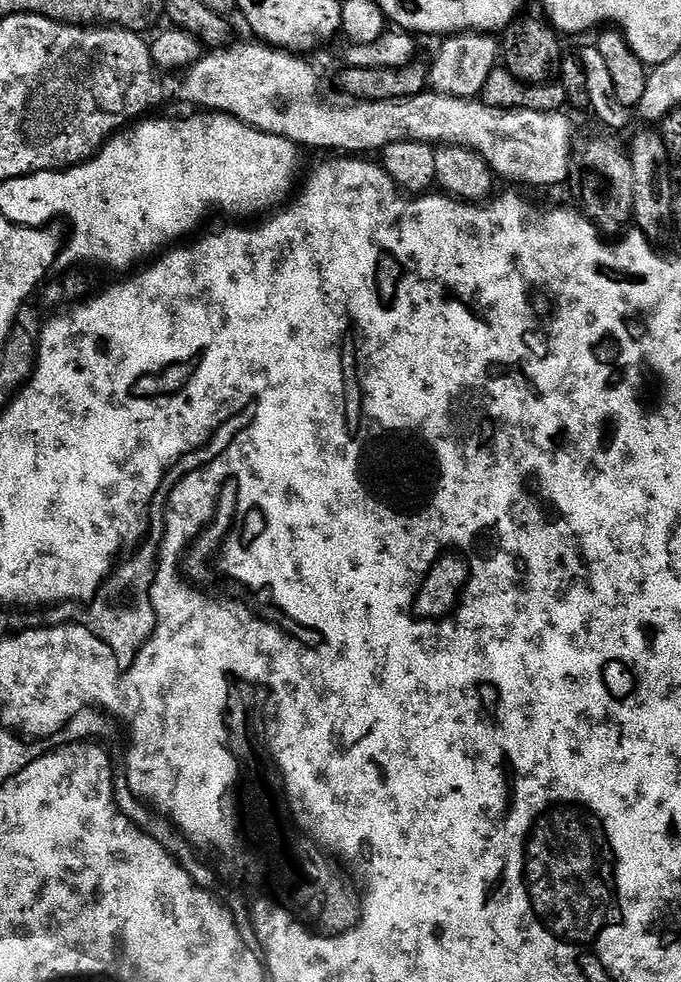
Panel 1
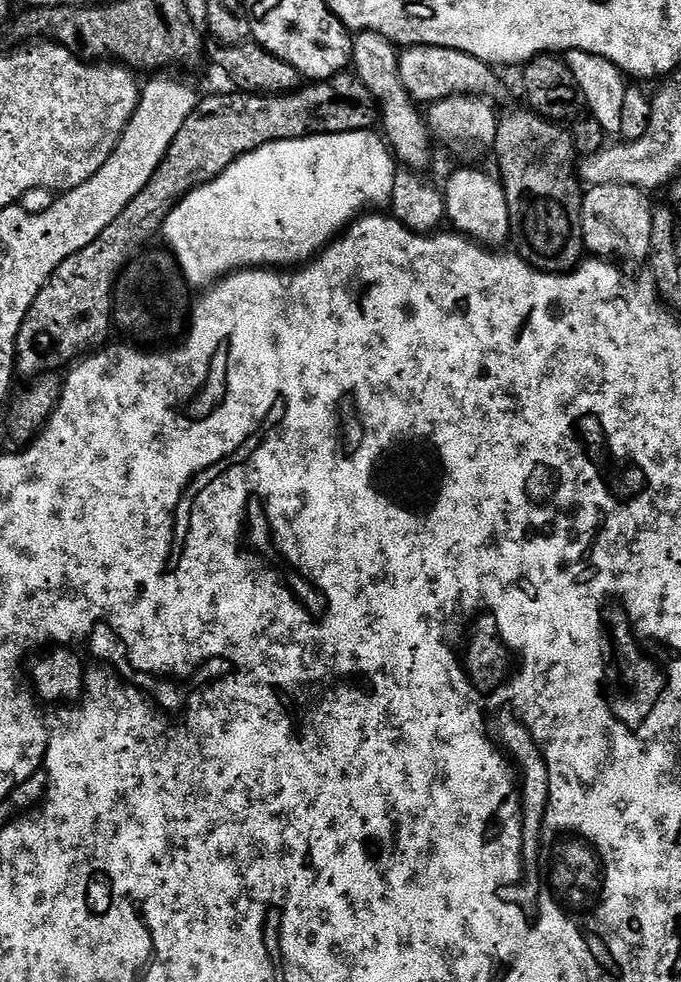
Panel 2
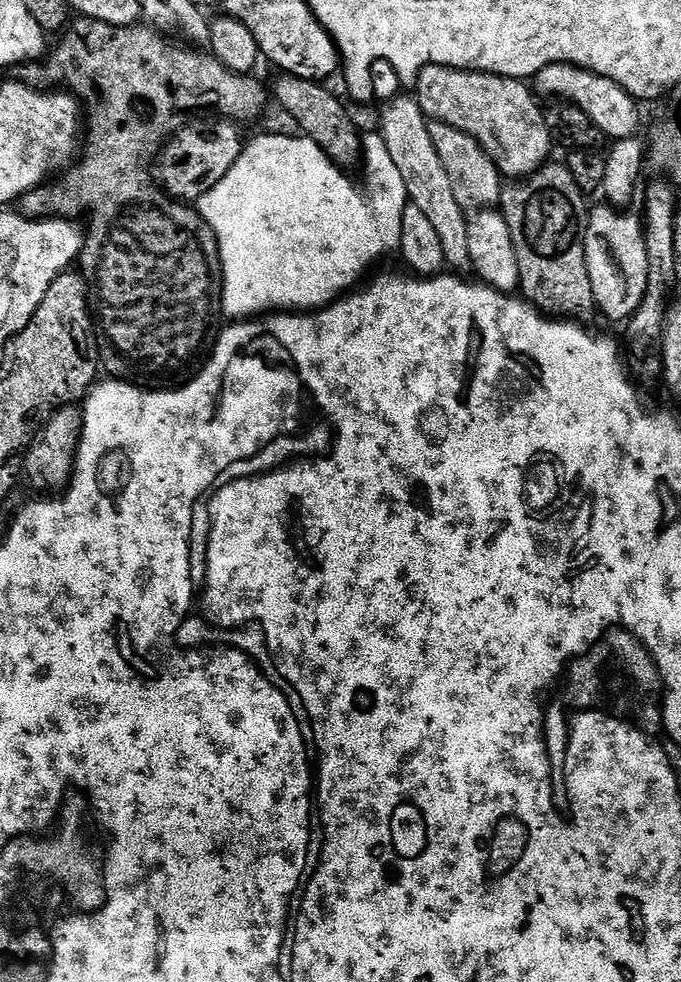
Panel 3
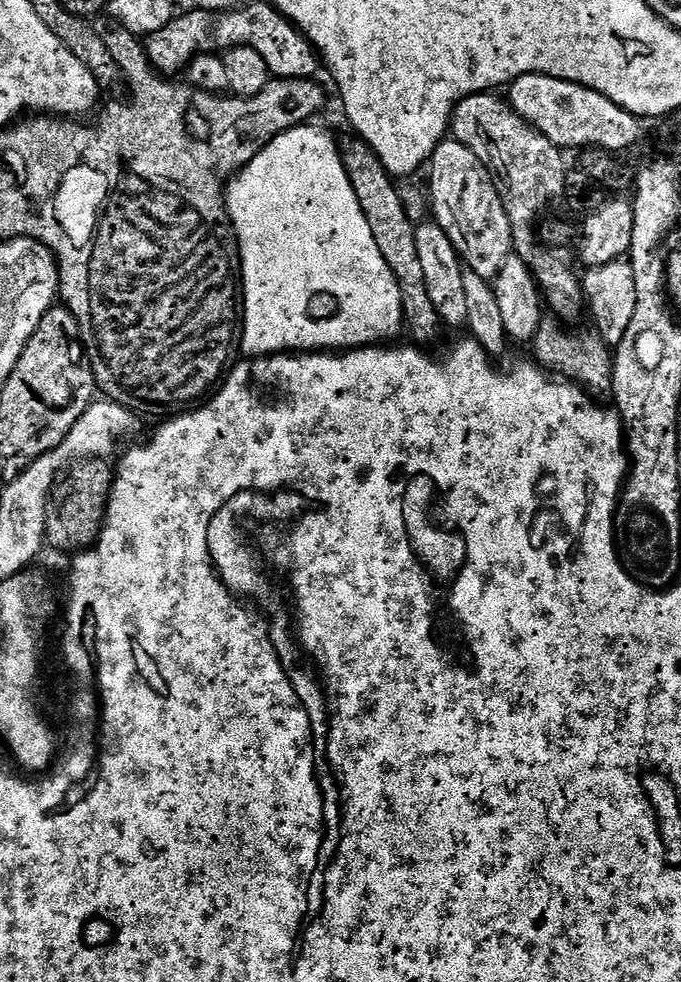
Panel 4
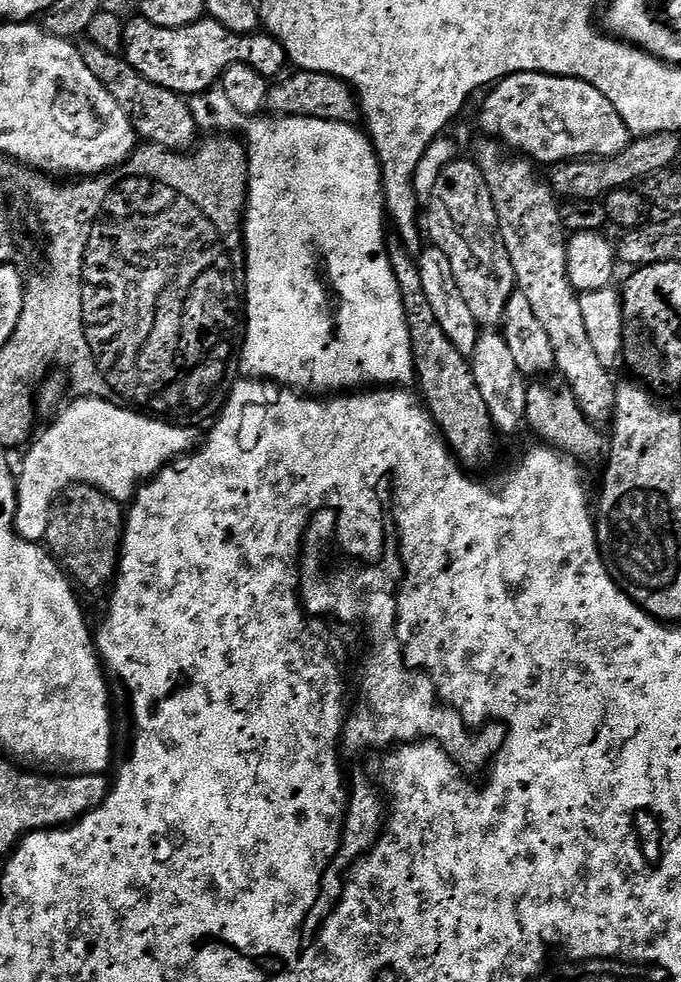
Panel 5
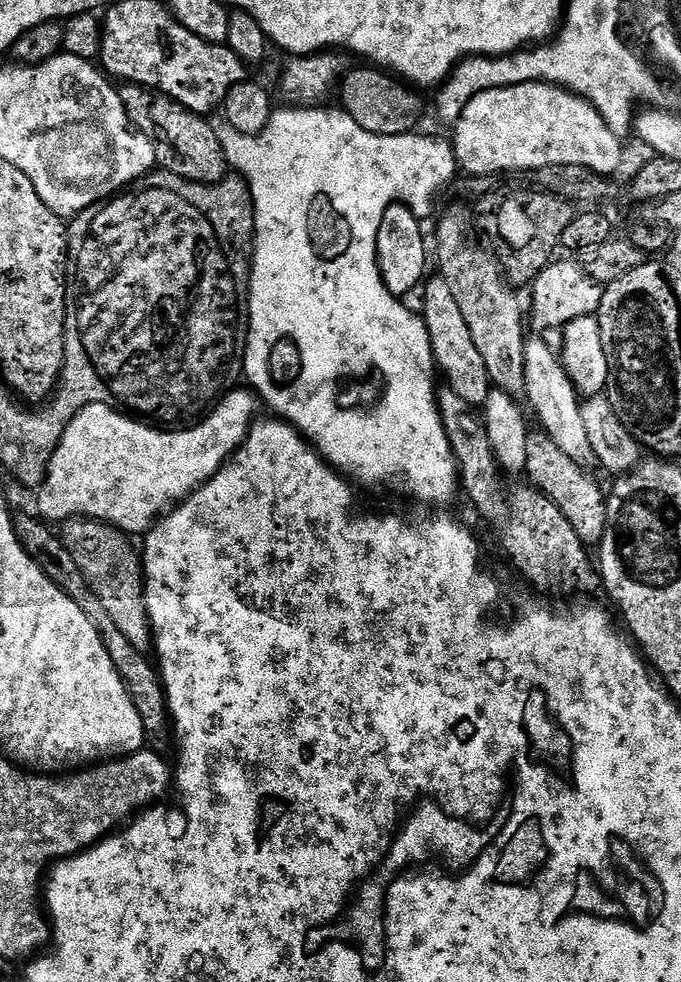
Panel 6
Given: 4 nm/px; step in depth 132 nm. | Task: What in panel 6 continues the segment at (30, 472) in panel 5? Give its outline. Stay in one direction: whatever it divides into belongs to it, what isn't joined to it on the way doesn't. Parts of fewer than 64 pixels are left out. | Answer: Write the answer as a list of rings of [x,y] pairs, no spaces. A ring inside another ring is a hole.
[[[229,391],[212,411],[209,419],[187,430],[161,430],[105,403],[87,404],[69,422],[64,431],[64,439],[57,446],[52,463],[48,465],[48,479],[38,492],[40,512],[45,517],[40,516],[48,522],[85,517],[112,524],[127,534],[147,533],[165,513],[175,509],[197,489],[204,487],[243,445],[250,425],[257,419],[257,397],[251,391],[248,392]]]

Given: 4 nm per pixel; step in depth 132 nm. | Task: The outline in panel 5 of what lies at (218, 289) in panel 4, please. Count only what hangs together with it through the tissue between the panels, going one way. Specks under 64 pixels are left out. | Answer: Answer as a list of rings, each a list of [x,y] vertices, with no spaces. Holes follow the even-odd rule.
[[[213,86],[208,89],[207,92],[191,97],[188,100],[190,106],[190,114],[194,114],[194,122],[196,123],[197,129],[203,130],[204,128],[208,131],[208,134],[240,134],[236,132],[244,132],[243,139],[246,141],[246,147],[248,149],[248,203],[246,207],[246,217],[244,220],[244,244],[246,251],[248,250],[248,324],[244,321],[244,252],[241,249],[235,249],[229,247],[228,240],[224,238],[224,232],[221,231],[221,227],[216,227],[215,221],[212,221],[212,217],[203,210],[201,205],[196,204],[196,201],[190,196],[185,195],[186,202],[184,206],[180,208],[178,202],[176,202],[176,208],[172,208],[162,220],[156,222],[156,202],[152,206],[152,220],[150,220],[150,210],[142,208],[142,186],[146,186],[144,180],[136,178],[136,171],[132,171],[127,168],[125,164],[120,164],[117,168],[113,168],[111,172],[103,173],[104,177],[108,179],[108,188],[114,188],[110,190],[110,196],[106,198],[106,192],[104,192],[104,200],[100,200],[100,208],[96,208],[96,216],[92,216],[92,224],[88,224],[88,240],[84,240],[84,252],[80,252],[80,328],[81,336],[83,336],[84,344],[87,344],[87,357],[91,357],[93,368],[95,368],[96,375],[99,380],[102,381],[102,390],[104,391],[103,399],[109,400],[112,404],[118,404],[122,408],[131,408],[141,414],[147,414],[155,419],[163,420],[165,424],[175,424],[182,428],[191,428],[193,430],[199,429],[199,424],[207,425],[209,422],[215,421],[219,417],[220,413],[223,412],[225,404],[228,402],[228,396],[232,393],[233,386],[236,385],[238,374],[231,370],[232,360],[228,356],[224,356],[223,344],[227,342],[228,338],[224,335],[224,332],[244,332],[248,328],[248,334],[244,338],[244,350],[240,354],[240,368],[245,377],[250,380],[263,380],[265,382],[271,382],[277,386],[283,386],[288,390],[299,390],[304,394],[324,394],[327,388],[336,388],[332,390],[360,390],[365,386],[408,386],[408,383],[413,383],[416,374],[416,359],[412,355],[412,338],[410,336],[410,330],[408,329],[408,322],[406,320],[406,314],[404,313],[404,299],[402,294],[398,290],[398,282],[394,278],[394,270],[390,266],[390,258],[388,257],[388,249],[386,247],[386,235],[384,236],[384,220],[386,224],[386,205],[384,202],[384,175],[380,170],[380,159],[376,157],[376,148],[372,145],[371,139],[367,135],[362,134],[360,136],[359,127],[350,124],[339,124],[338,122],[330,122],[329,120],[319,120],[318,118],[310,118],[309,116],[282,116],[275,120],[264,120],[265,118],[253,119],[250,116],[242,115],[238,110],[234,110],[234,105],[228,104],[229,100],[224,100],[223,87]],[[200,315],[204,316],[215,316],[214,320],[216,325],[212,328],[212,333],[208,336],[208,328],[204,325],[204,320]],[[209,340],[213,344],[213,348],[208,352],[208,364],[204,361],[204,352],[200,348],[196,348],[196,344],[204,344]]]

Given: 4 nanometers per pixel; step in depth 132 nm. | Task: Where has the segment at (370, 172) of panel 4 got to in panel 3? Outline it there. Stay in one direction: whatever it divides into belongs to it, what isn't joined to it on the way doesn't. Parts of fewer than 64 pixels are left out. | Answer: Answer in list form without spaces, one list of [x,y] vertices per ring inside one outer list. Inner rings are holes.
[[[287,74],[277,75],[276,85],[271,85],[270,92],[276,100],[292,115],[292,120],[301,128],[307,139],[315,142],[332,163],[341,170],[349,170],[362,160],[362,132],[356,129],[350,113],[344,104],[323,83]]]

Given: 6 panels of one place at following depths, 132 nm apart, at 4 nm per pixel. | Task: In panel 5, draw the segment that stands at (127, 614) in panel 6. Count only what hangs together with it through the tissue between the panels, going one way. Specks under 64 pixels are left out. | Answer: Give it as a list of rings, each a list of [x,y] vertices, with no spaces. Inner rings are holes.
[[[89,484],[69,485],[53,507],[45,541],[53,557],[74,580],[86,576],[87,584],[94,588],[111,583],[117,573],[125,523],[126,516],[119,501]]]

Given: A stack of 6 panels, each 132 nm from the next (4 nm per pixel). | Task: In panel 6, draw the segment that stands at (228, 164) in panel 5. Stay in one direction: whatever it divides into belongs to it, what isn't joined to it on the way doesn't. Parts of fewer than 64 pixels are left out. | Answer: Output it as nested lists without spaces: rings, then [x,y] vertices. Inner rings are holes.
[[[163,170],[153,171],[151,175],[154,182],[159,184],[159,188],[173,189],[181,195],[188,195],[188,200],[209,213],[212,223],[220,228],[220,236],[222,242],[228,246],[228,252],[231,252],[232,256],[236,256],[236,261],[238,261],[236,271],[249,275],[252,270],[256,239],[256,211],[252,201],[252,191],[248,188],[248,181],[236,174],[229,175],[218,184],[199,184]]]

